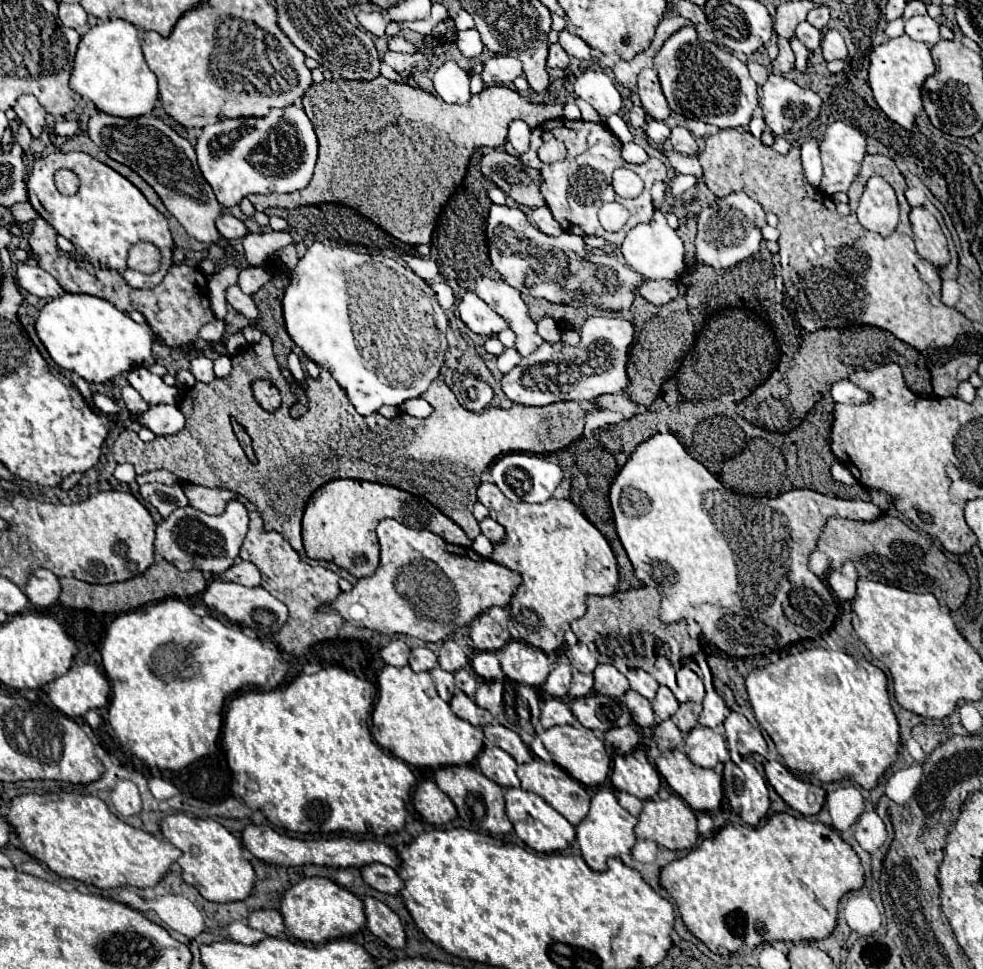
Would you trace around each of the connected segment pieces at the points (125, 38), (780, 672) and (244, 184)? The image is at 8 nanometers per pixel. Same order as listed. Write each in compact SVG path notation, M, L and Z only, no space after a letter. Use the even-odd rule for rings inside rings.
M124 19L104 21L90 27L78 43L70 87L92 101L98 111L108 115L130 119L152 113L158 99L158 83L144 61L136 27Z
M806 649L802 653L796 653L796 655L786 655L786 657L780 657L778 663L768 663L764 667L756 667L748 673L746 677L746 691L748 691L748 699L750 699L750 705L754 709L754 717L758 721L758 725L770 735L770 739L774 741L778 753L784 757L784 763L786 767L794 773L794 775L804 775L808 777L808 781L817 781L824 785L838 781L838 779L850 779L854 783L858 783L860 787L864 789L872 789L878 779L884 775L884 771L898 759L898 745L900 745L900 729L898 729L898 721L896 721L896 715L890 707L890 699L888 699L888 679L886 675L874 667L872 663L868 663L864 657L852 657L852 655L846 655L842 651L826 651L826 649Z
M288 105L284 109L272 109L266 117L248 117L248 119L220 119L202 129L202 135L196 141L198 165L204 179L212 185L218 201L224 207L238 205L250 193L294 193L304 189L314 173L318 159L318 139L312 129L310 119L304 109L298 105Z

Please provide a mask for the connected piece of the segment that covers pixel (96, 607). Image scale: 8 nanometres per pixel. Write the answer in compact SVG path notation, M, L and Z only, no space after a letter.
M156 561L144 575L132 577L122 583L110 583L110 585L90 585L74 577L64 577L60 579L62 583L62 593L60 593L60 603L66 607L76 607L76 609L90 609L96 613L124 613L132 611L136 607L142 607L152 601L162 601L166 597L190 597L196 593L202 593L206 589L206 579L200 569L192 571L178 571L174 565L168 561Z

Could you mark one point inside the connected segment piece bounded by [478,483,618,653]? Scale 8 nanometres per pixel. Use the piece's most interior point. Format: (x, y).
(561, 557)

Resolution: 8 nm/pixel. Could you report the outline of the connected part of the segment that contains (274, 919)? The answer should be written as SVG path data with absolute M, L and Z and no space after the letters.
M268 909L254 911L254 913L250 913L248 921L250 921L250 927L260 929L270 937L280 937L280 935L284 935L284 929L286 929L284 919L278 911L268 911Z

